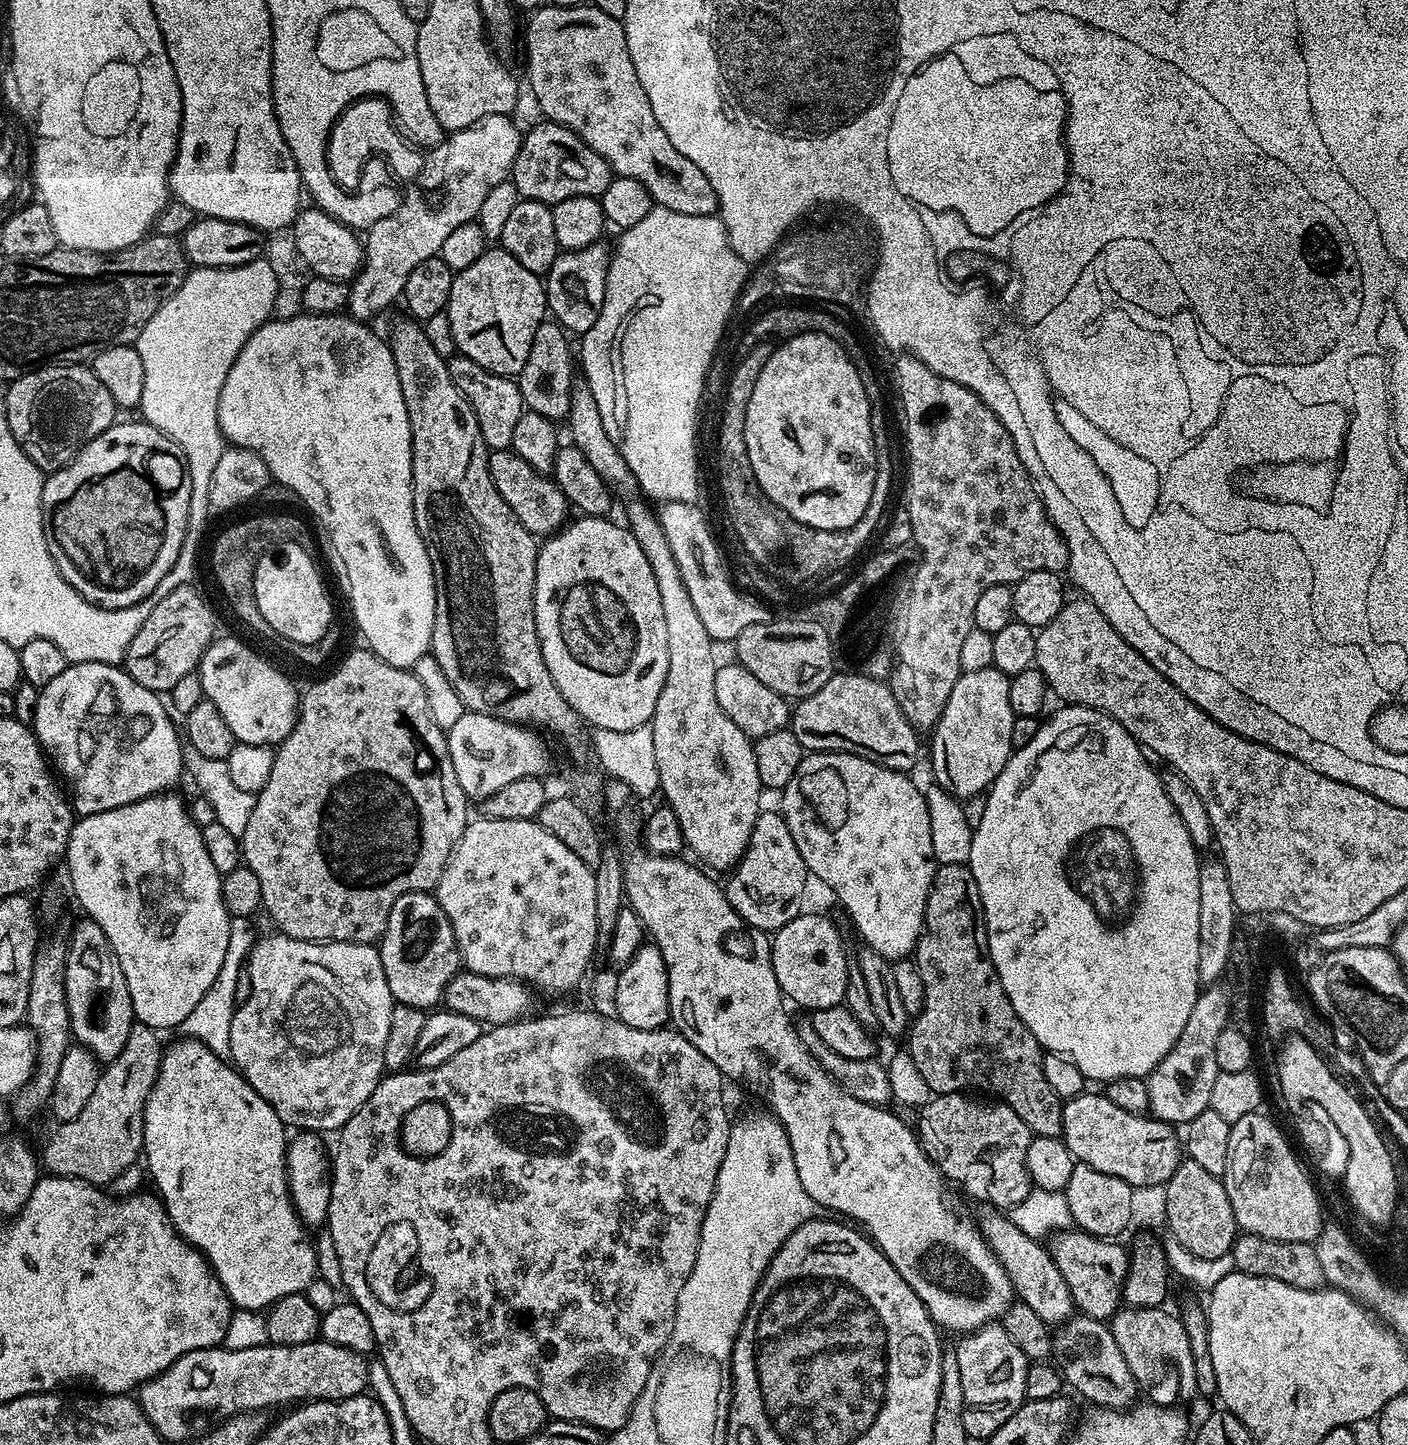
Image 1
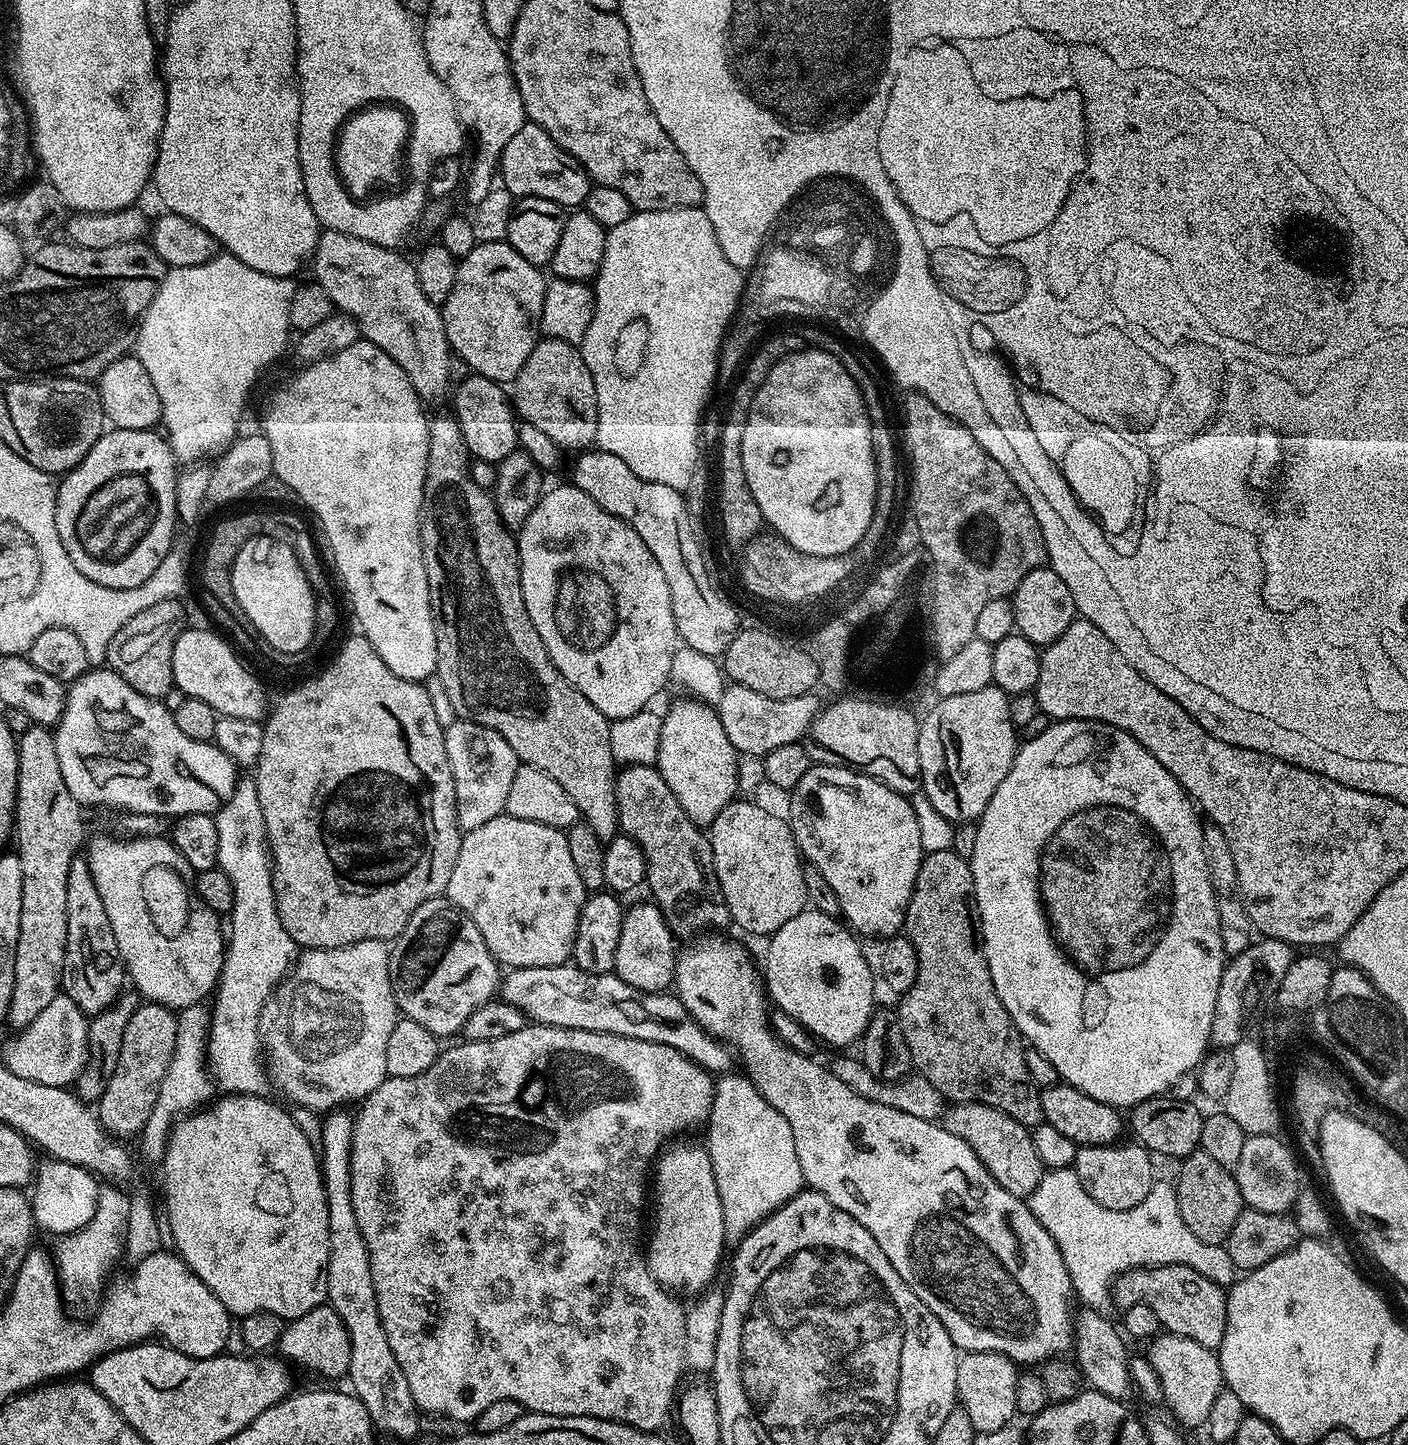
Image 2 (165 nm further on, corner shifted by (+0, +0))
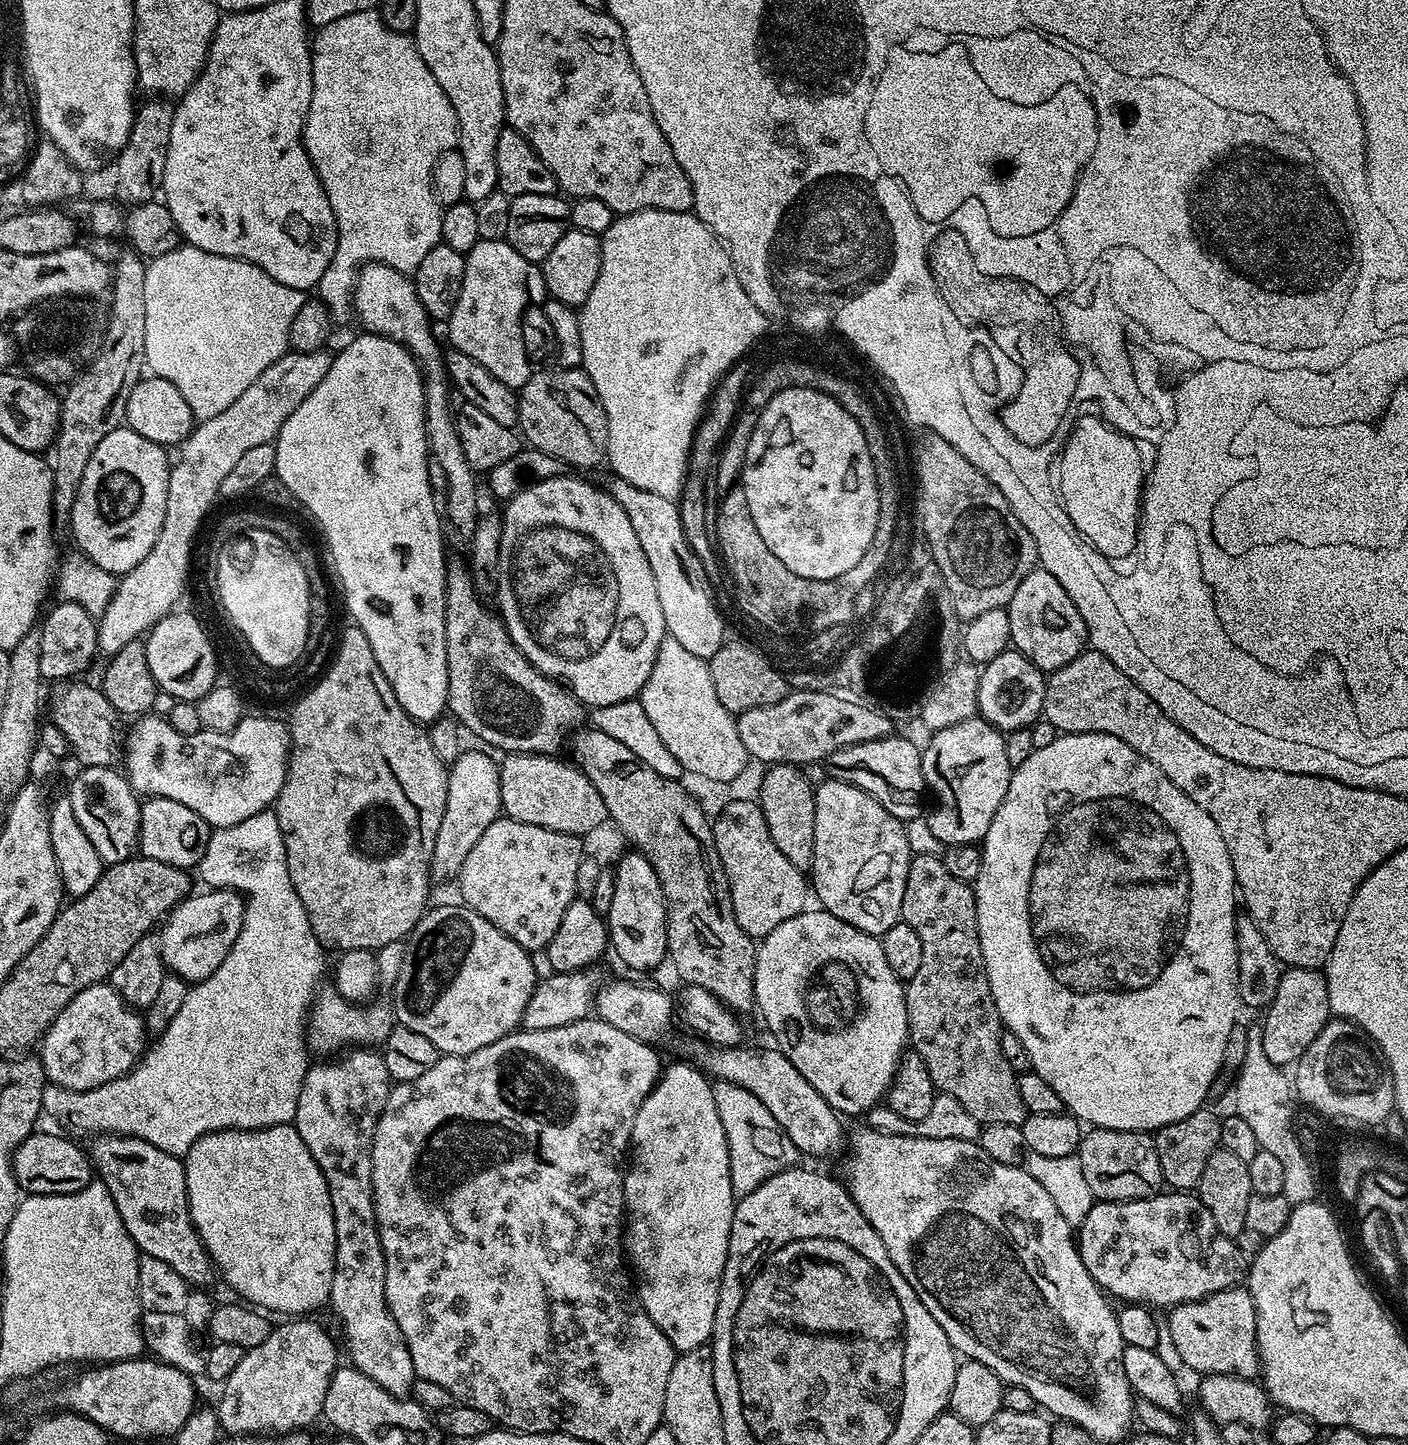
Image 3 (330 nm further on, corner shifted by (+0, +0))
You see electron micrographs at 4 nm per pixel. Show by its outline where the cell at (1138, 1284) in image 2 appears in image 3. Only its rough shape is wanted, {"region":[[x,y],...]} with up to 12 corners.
{"region":[[1247,1287],[1177,1304],[1166,1336],[1204,1376],[1260,1376]]}

